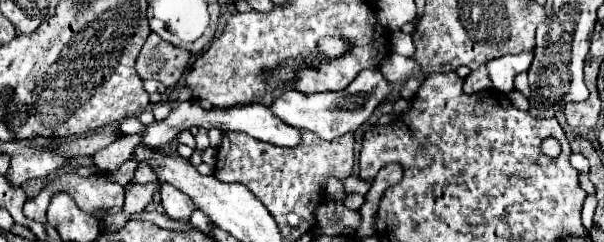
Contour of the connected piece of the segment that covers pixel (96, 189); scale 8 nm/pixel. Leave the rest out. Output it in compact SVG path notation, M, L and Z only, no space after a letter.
M62 173L62 175L52 177L34 199L28 199L24 203L24 215L30 219L36 219L36 221L44 221L46 207L56 193L68 193L84 213L96 213L100 209L114 209L114 207L124 205L124 187L116 181L112 181L108 173L98 173L98 175L90 175L90 177L82 177L78 173Z

